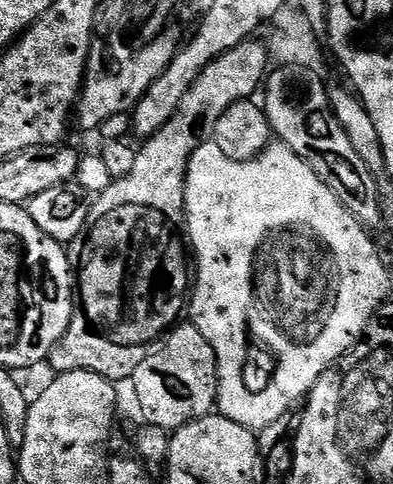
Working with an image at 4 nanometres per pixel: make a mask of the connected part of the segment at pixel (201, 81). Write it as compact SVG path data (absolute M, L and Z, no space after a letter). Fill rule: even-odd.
M246 40L214 62L209 62L195 84L191 84L187 96L183 96L183 104L179 104L175 116L171 116L159 132L140 143L131 173L114 178L113 183L90 205L87 224L83 224L81 231L67 246L75 271L75 305L67 332L47 359L47 366L53 372L60 375L72 370L86 370L98 373L114 384L121 384L124 378L125 381L132 379L141 361L150 354L150 347L160 343L178 321L176 318L184 306L186 309L187 295L191 290L191 258L185 239L185 177L193 161L193 153L199 140L208 139L216 131L219 120L230 108L238 102L252 99L253 93L262 89L269 64L271 66L270 51L264 45L261 47L257 40Z

